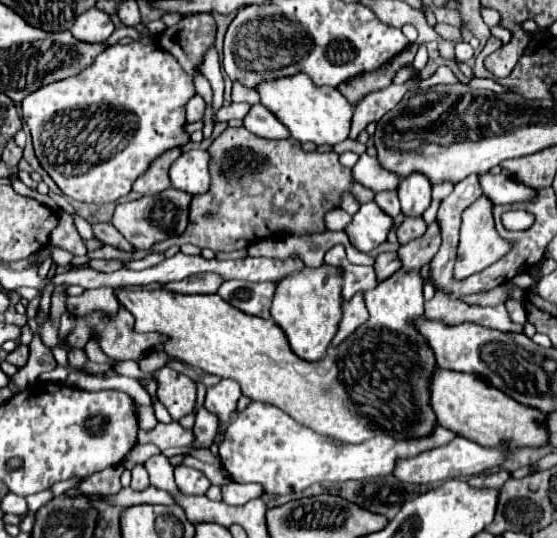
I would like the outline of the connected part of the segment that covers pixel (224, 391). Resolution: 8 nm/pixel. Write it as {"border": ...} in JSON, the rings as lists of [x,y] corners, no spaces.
{"border":[[[221,380],[219,384],[207,388],[205,408],[219,418],[219,440],[223,440],[227,426],[231,424],[231,416],[237,410],[237,400],[241,398],[239,384],[235,380]]]}

